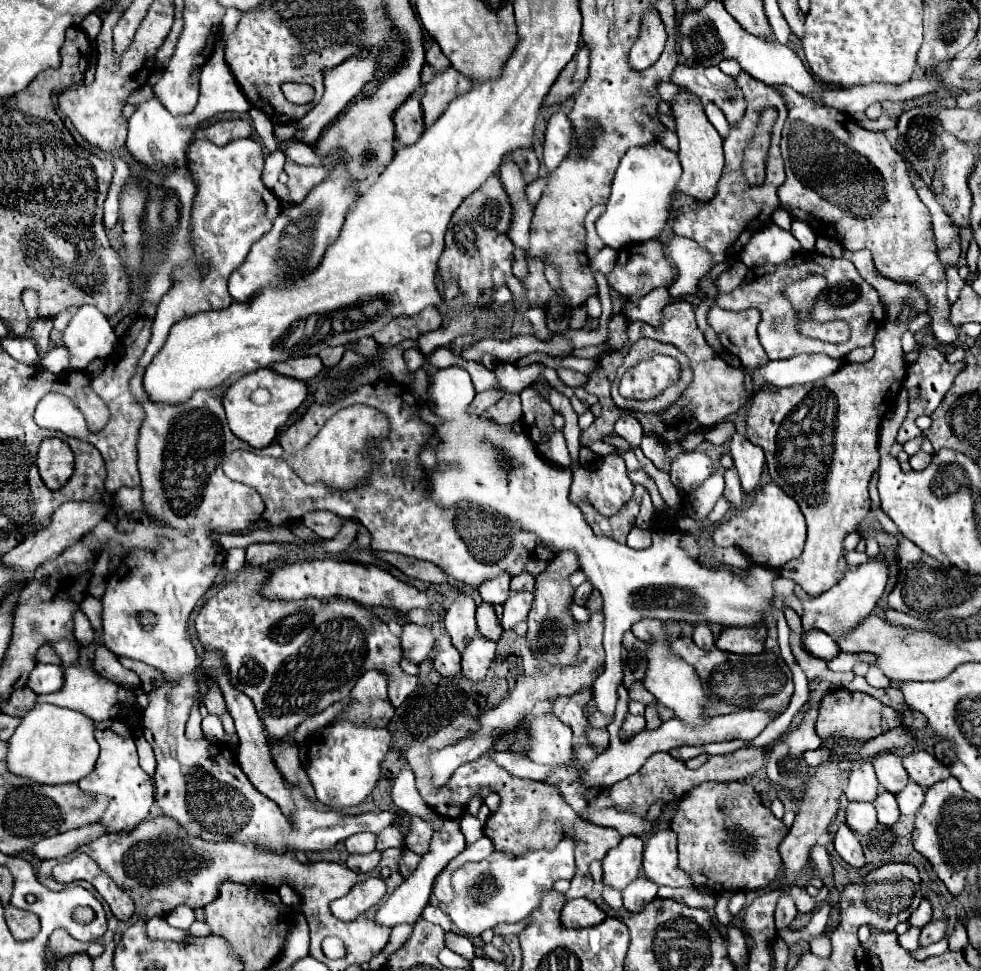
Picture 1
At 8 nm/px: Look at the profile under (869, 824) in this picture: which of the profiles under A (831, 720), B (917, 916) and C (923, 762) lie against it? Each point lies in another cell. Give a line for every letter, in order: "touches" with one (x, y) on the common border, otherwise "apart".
A: apart
B: apart
C: apart

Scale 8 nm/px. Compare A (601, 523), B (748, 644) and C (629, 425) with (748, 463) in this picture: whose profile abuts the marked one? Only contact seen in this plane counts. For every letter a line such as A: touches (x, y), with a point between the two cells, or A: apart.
A: apart
B: apart
C: apart

